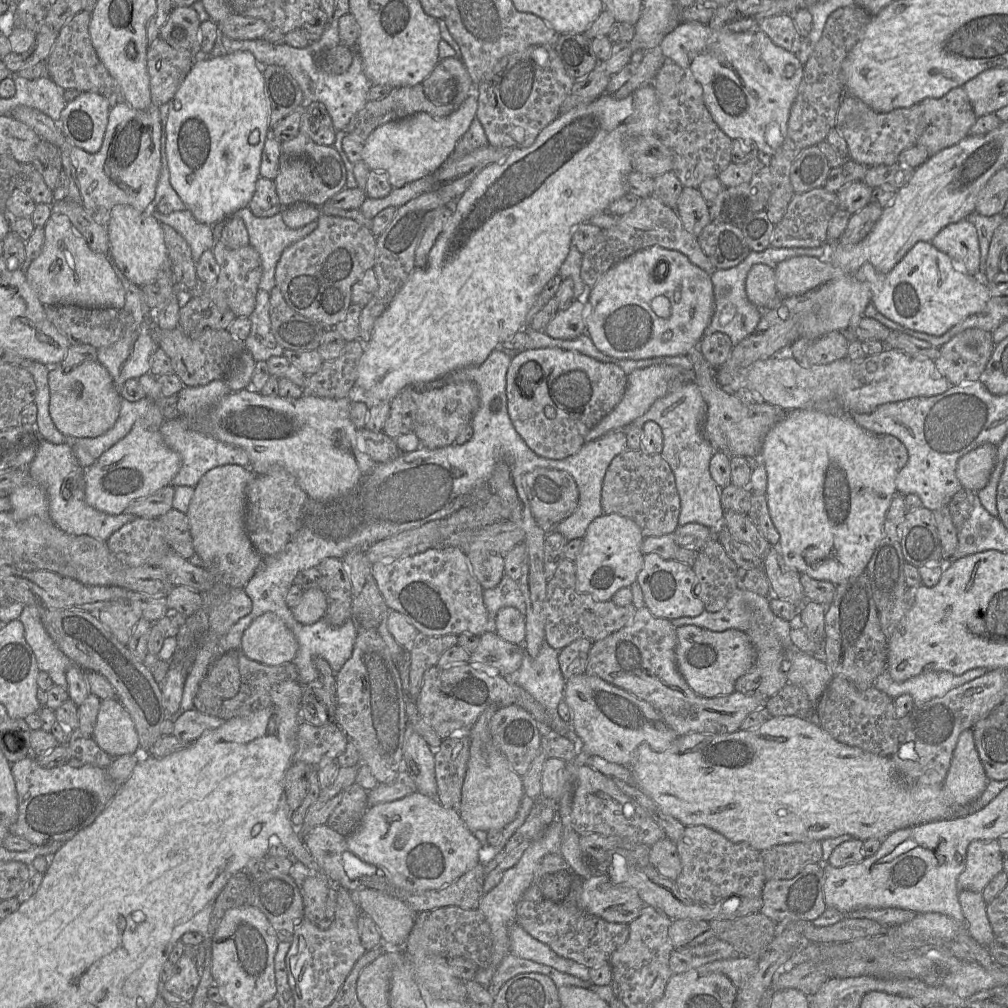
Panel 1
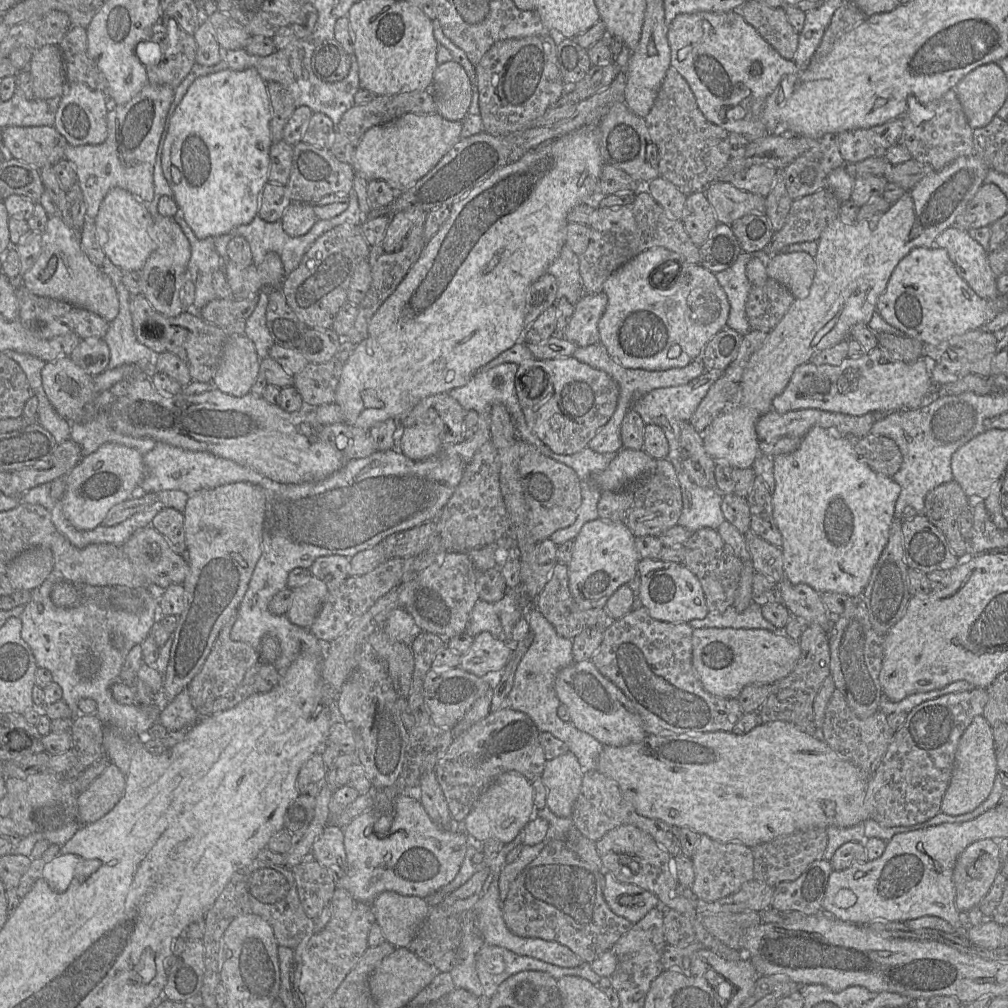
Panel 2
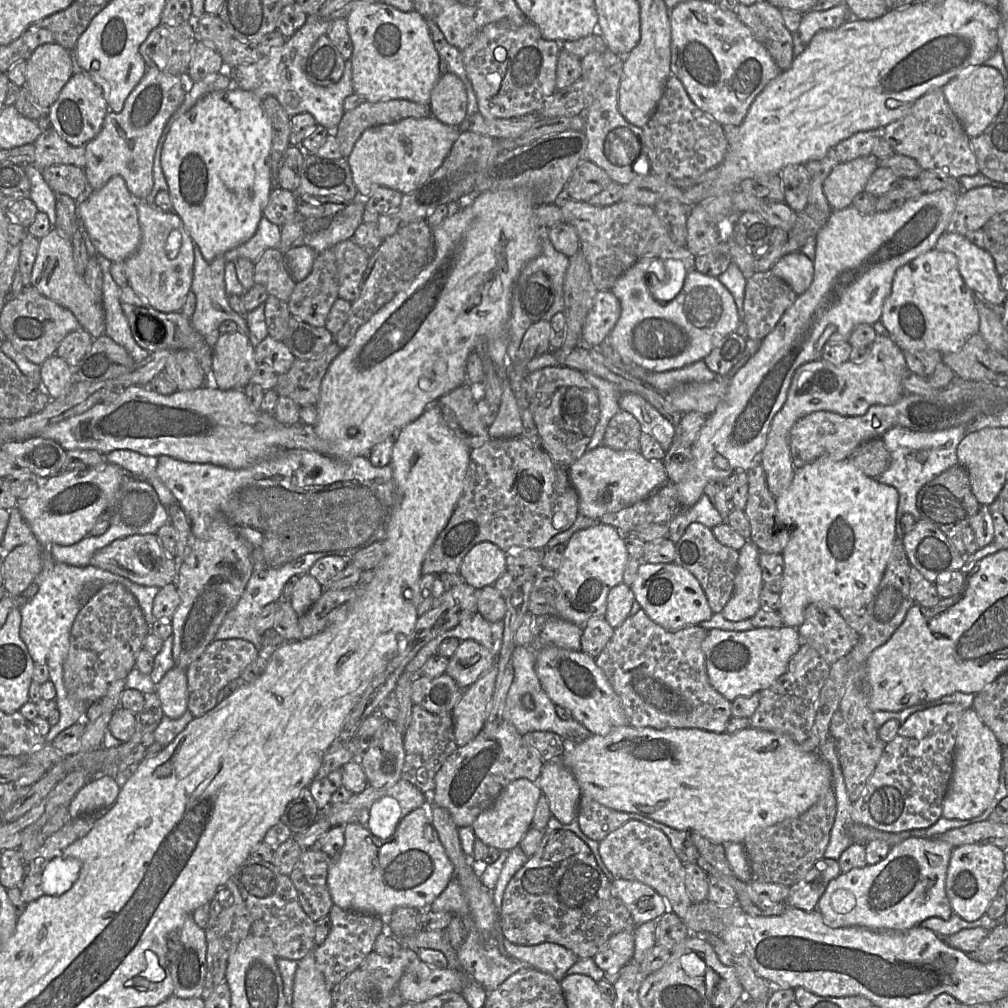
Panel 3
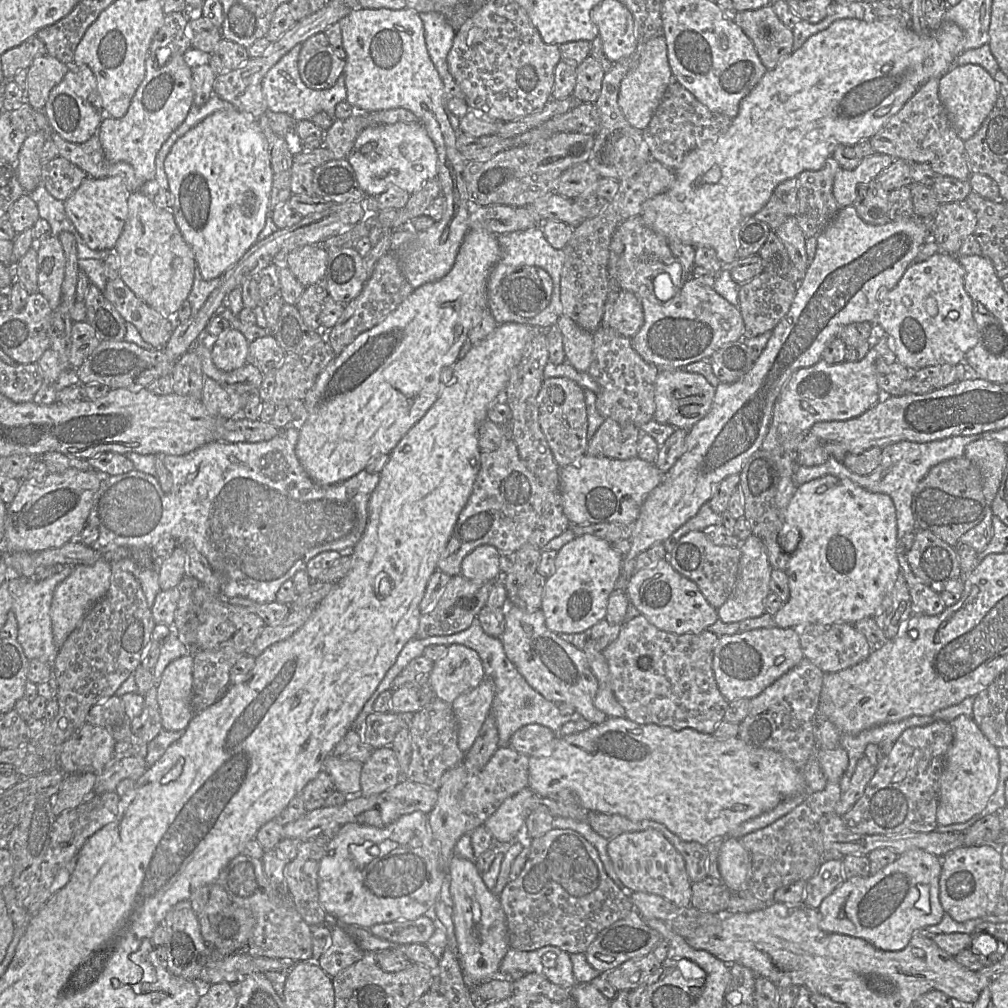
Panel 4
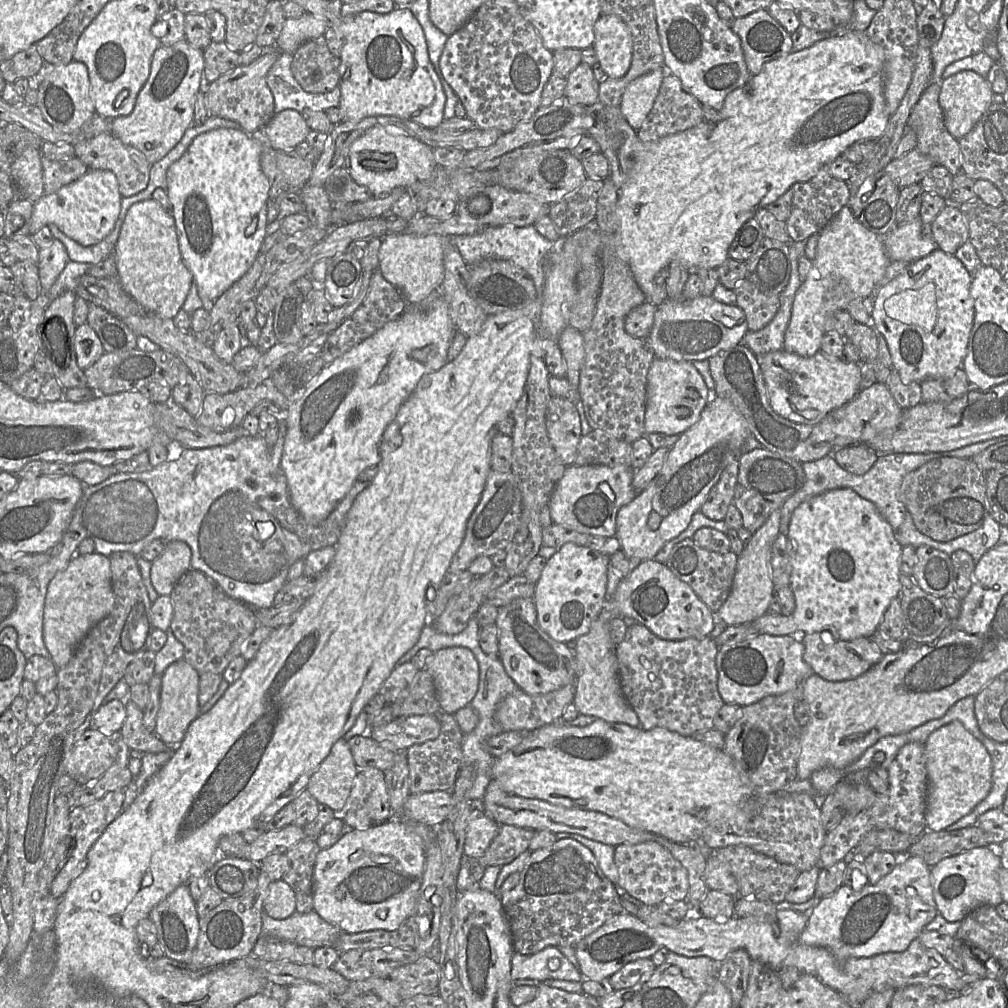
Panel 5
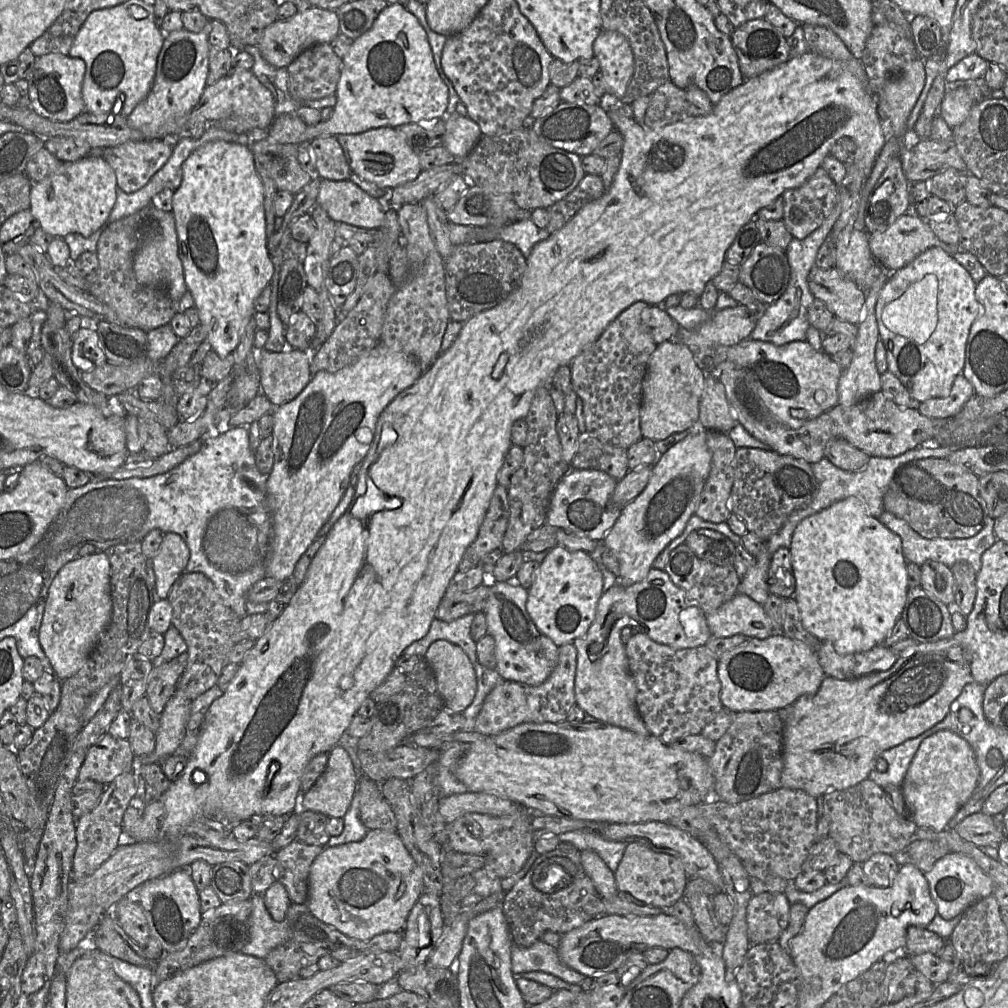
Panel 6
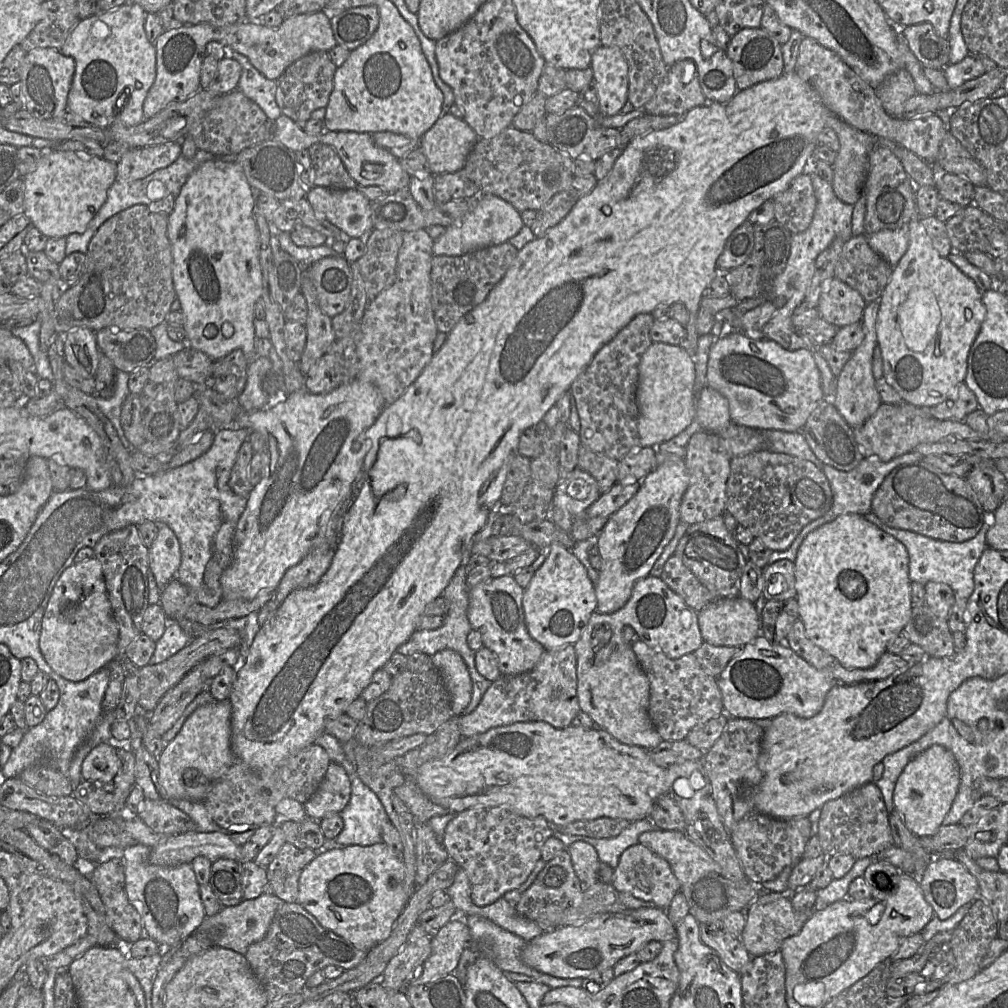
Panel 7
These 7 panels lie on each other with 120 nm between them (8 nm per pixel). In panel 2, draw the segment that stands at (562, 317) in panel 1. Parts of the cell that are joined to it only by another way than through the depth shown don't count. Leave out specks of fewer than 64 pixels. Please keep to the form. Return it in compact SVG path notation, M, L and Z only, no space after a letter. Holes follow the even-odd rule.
M604 292L584 294L574 306L573 315L564 330L563 338L585 347L599 343L598 322L608 303Z

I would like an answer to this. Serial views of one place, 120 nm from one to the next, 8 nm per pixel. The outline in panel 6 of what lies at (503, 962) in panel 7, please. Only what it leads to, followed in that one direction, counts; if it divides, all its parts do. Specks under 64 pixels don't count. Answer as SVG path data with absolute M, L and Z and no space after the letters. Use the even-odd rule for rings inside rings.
M540 940L526 948L513 944L511 968L516 977L538 971L556 976L573 986L579 986L585 978L562 962L556 948Z

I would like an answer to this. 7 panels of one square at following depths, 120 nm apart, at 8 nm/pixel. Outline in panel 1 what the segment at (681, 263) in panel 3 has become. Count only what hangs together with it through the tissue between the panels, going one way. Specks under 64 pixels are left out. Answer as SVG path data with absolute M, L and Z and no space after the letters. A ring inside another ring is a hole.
M649 196L639 198L633 210L619 216L614 226L602 230L599 240L593 248L583 254L581 278L587 287L591 289L612 266L635 252L654 245L681 252L694 265L710 275L717 270L702 250L698 237L684 228L676 210L666 206L658 198Z

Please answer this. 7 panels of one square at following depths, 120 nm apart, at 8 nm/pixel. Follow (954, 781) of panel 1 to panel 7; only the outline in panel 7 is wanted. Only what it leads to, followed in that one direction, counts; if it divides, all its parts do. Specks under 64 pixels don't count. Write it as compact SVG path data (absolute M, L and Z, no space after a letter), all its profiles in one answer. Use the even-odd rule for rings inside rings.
M932 745L911 759L900 774L893 793L894 809L912 834L932 837L948 814L959 785L960 768L953 753L941 745Z

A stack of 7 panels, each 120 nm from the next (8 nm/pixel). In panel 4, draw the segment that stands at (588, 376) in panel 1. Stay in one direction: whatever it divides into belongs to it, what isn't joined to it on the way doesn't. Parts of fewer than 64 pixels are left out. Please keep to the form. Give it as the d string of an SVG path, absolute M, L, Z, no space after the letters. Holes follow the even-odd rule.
M547 378L543 380L537 403L539 425L558 466L562 468L570 465L586 454L588 421L583 389L568 378Z

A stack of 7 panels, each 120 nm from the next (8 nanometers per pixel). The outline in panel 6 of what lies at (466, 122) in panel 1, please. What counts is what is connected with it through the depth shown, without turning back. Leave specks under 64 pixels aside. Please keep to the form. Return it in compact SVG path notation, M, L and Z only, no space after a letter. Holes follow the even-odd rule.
M379 127L359 134L340 134L335 137L344 152L352 174L374 183L383 190L391 190L413 181L422 171L419 152L415 152L393 127Z

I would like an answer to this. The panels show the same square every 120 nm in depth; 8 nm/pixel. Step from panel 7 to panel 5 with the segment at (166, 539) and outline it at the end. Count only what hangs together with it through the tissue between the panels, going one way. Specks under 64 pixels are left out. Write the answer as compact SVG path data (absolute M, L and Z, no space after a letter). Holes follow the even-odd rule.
M170 541L164 552L152 561L151 582L158 595L170 595L178 580L191 569L191 548L183 541Z

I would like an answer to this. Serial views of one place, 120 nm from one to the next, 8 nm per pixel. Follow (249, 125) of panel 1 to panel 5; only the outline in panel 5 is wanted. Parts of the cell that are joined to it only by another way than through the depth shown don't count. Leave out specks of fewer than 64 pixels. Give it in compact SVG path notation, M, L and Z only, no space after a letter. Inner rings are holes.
M216 128L196 136L182 157L171 164L167 170L167 193L172 205L172 215L176 224L182 259L192 273L193 281L197 286L198 295L204 304L203 308L209 312L211 311L211 307L215 301L220 298L251 267L266 237L266 229L268 226L267 201L270 192L270 185L267 177L261 169L260 156L260 141L245 132L243 129Z

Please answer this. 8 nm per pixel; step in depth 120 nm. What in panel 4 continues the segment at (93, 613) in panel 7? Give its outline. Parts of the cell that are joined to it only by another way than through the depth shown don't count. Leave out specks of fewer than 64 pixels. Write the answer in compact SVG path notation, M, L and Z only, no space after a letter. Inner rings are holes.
M98 559L91 565L82 564L73 567L71 574L55 589L50 616L52 621L53 640L61 648L69 635L79 626L91 607L107 592L110 585L111 564Z

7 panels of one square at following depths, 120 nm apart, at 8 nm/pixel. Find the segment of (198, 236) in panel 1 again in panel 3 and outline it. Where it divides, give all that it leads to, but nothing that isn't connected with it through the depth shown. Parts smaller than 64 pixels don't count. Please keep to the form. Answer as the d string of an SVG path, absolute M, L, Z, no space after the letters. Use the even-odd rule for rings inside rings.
M194 243L193 280L191 291L196 297L196 306L190 321L194 329L205 339L210 347L214 347L220 335L219 326L224 321L232 321L238 327L238 332L248 336L249 328L245 316L237 314L230 307L224 281L226 261L223 256L218 256L208 262L202 256L199 247Z

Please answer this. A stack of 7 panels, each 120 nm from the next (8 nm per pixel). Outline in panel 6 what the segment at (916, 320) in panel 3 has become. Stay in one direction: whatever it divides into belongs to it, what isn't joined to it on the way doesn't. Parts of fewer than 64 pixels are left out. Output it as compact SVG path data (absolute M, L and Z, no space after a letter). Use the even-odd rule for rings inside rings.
M931 247L904 267L891 272L879 293L875 313L879 337L886 349L888 371L893 373L907 388L910 396L920 403L931 398L948 396L955 378L963 372L967 340L981 306L975 298L976 284L953 255L939 247ZM928 275L929 278L933 275L937 281L938 323L929 339L917 344L887 328L882 320L882 313L885 306L899 298L909 285Z

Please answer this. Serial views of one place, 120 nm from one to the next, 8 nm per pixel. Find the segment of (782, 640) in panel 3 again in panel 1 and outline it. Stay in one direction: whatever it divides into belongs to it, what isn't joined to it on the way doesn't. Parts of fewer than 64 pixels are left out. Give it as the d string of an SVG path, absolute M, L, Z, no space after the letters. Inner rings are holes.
M694 625L677 628L676 663L689 687L705 698L726 696L735 691L737 679L756 661L756 650L749 636L739 630L713 632ZM791 649L785 650L785 660L790 662L788 683L803 688L812 704L819 701L834 677L826 662Z

